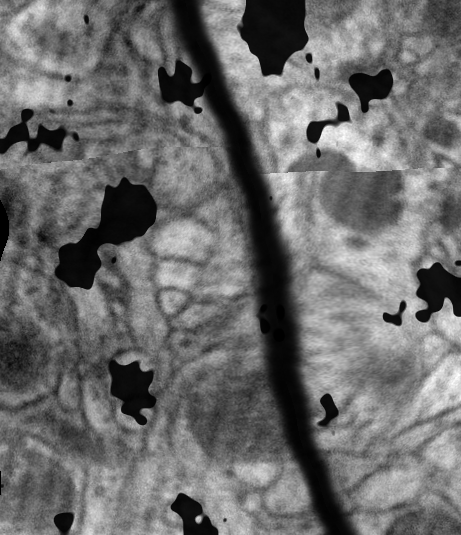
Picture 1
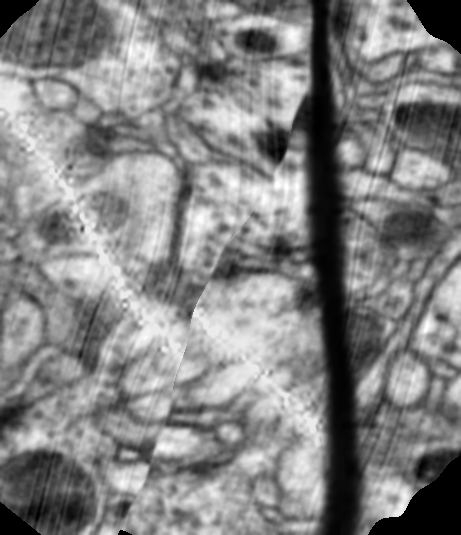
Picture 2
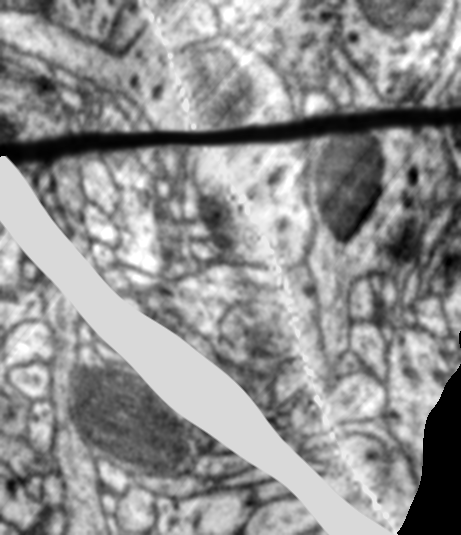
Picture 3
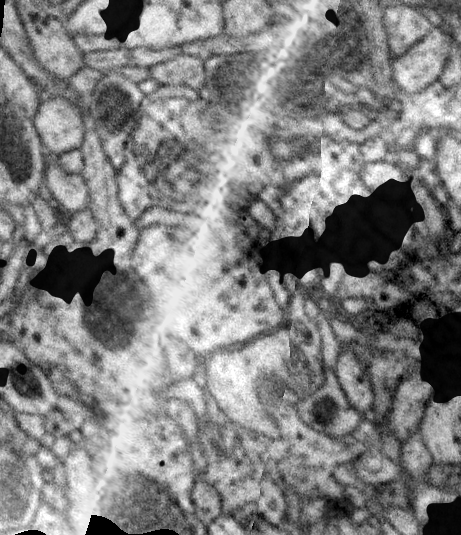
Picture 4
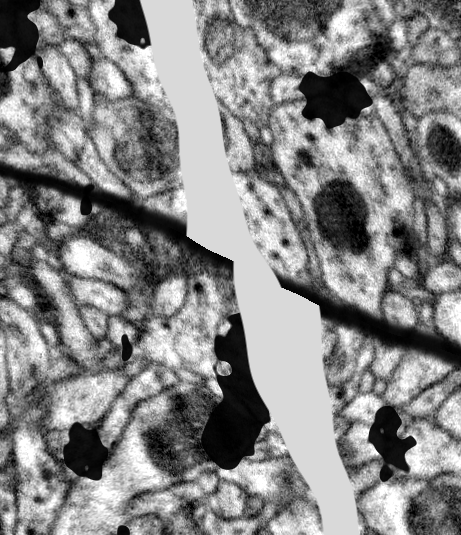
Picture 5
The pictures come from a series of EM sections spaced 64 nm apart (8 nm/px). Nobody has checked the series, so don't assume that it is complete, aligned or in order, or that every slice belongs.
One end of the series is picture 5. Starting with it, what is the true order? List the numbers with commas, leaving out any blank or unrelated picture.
5, 1, 3, 4, 2

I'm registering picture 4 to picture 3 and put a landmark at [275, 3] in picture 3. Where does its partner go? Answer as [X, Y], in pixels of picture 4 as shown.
[244, 478]

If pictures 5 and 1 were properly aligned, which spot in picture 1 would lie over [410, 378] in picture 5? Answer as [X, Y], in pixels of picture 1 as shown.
[408, 412]

